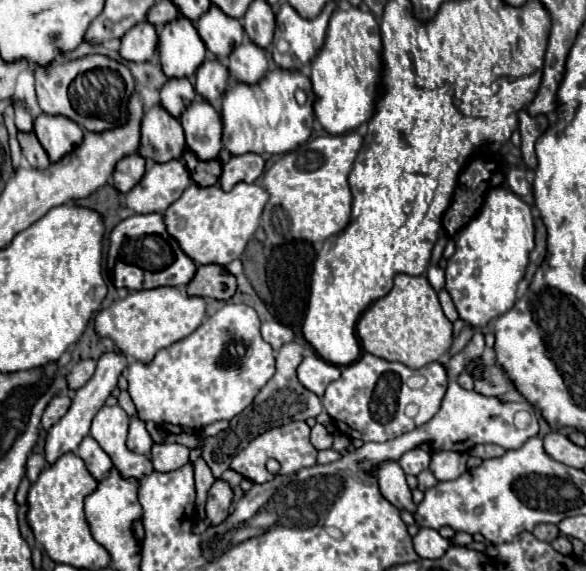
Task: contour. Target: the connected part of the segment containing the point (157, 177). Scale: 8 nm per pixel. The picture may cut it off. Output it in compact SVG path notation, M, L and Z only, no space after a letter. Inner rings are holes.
M169 160L165 164L153 164L145 176L141 178L141 182L125 196L127 198L127 206L133 208L137 214L149 214L149 212L165 212L181 194L183 190L191 184L191 174L185 166L183 160Z

